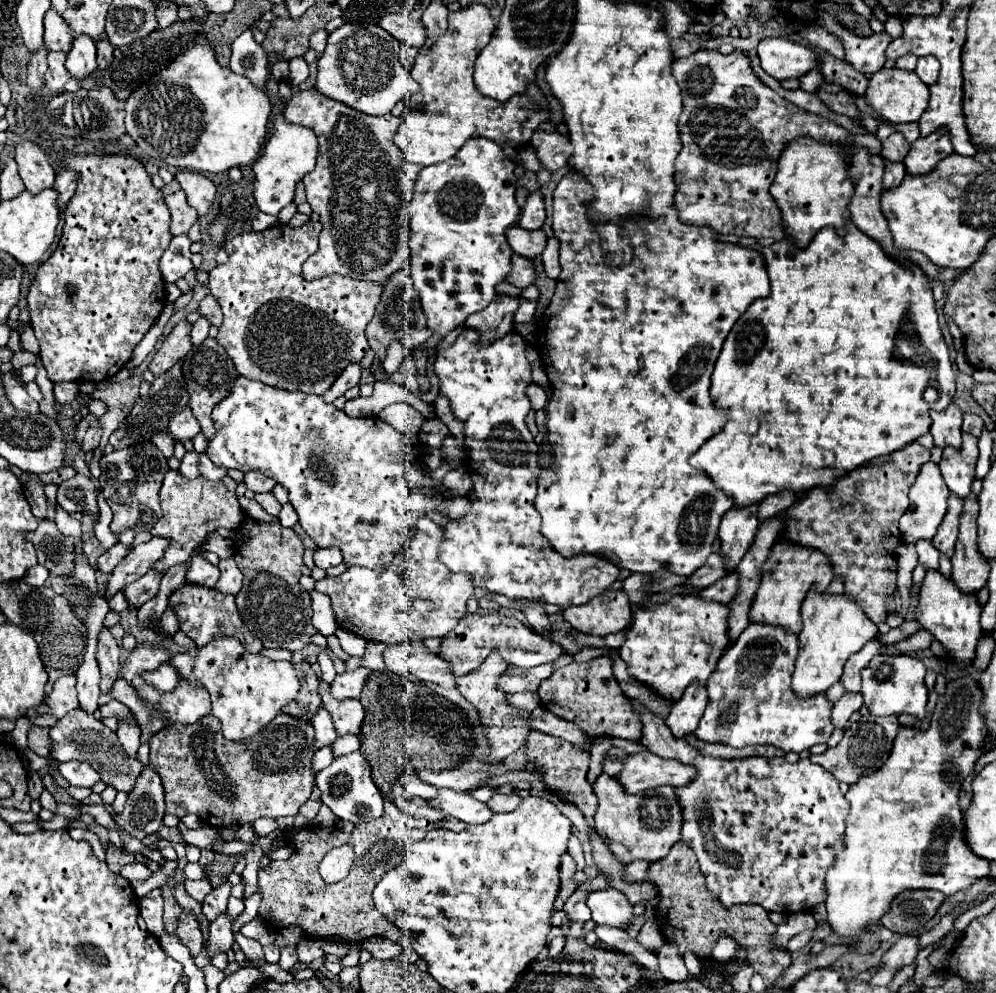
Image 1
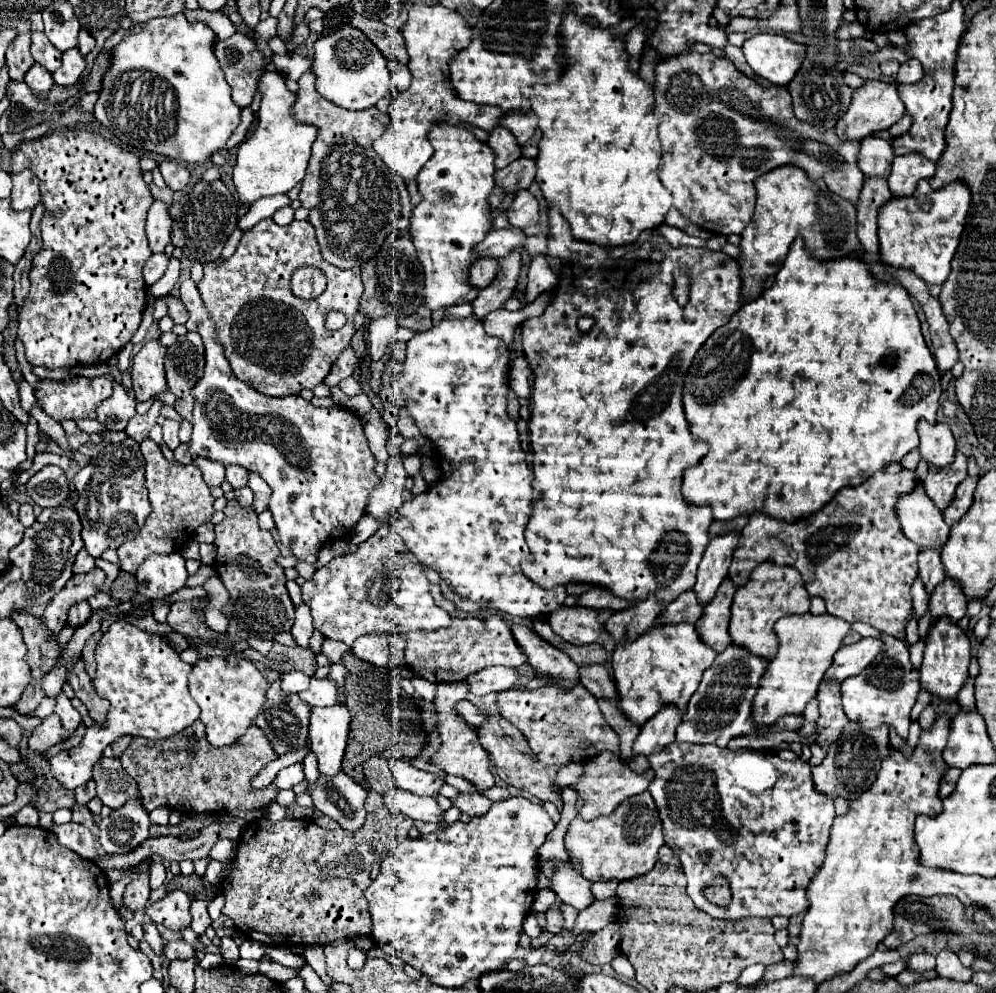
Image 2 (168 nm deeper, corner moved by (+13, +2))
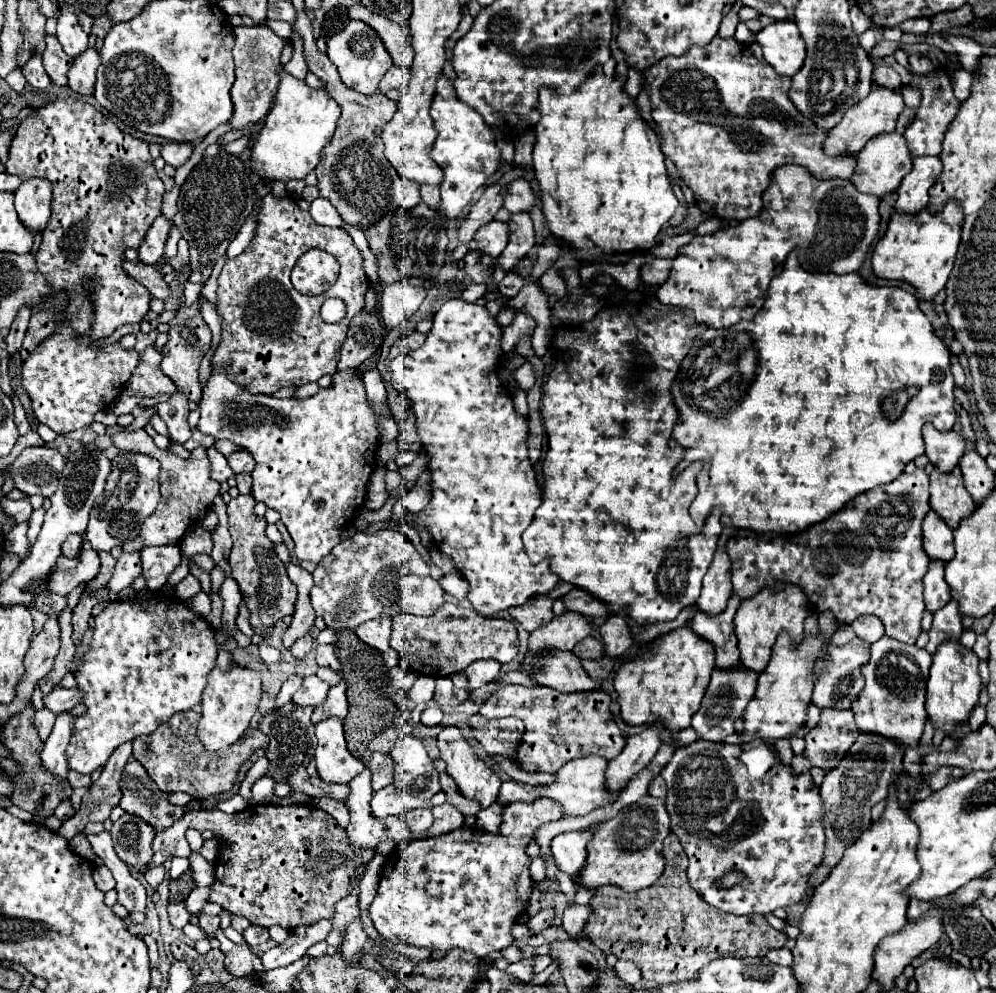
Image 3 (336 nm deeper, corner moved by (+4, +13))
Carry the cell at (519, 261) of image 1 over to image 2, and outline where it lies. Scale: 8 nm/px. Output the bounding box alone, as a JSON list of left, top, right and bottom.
[467,259,499,289]

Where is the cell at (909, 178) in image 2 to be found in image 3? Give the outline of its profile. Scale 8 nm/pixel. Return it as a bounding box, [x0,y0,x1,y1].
[894,156,942,214]

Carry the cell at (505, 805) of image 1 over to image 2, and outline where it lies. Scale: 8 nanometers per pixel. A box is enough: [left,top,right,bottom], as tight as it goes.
[453,793,491,817]

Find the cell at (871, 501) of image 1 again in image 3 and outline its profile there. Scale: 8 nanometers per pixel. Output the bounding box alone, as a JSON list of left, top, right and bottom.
[726,468,928,644]

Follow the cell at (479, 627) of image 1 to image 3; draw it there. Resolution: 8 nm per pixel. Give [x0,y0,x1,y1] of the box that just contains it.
[390,604,518,676]

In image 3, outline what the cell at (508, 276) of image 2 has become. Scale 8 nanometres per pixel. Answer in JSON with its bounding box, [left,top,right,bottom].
[498,214,534,272]

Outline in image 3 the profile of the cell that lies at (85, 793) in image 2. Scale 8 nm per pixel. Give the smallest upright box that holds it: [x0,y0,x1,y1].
[68,769,92,790]

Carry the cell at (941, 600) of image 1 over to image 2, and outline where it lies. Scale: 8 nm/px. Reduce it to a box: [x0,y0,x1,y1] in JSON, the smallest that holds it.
[921,621,971,701]

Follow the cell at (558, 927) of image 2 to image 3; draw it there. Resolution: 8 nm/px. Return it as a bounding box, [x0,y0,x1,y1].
[528,908,556,934]

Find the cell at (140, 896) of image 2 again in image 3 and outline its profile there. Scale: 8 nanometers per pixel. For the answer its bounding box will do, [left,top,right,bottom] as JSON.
[150,804,374,930]

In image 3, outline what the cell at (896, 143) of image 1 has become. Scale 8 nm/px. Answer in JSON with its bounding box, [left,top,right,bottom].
[854,132,912,196]

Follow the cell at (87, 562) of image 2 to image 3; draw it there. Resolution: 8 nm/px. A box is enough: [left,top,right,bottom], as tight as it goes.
[64,534,82,558]

